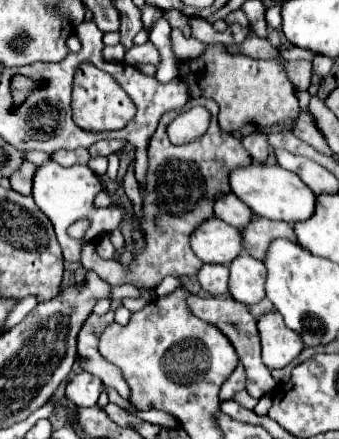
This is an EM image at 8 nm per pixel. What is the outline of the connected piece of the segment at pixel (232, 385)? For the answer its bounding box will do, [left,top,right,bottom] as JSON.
[220,365,246,401]

